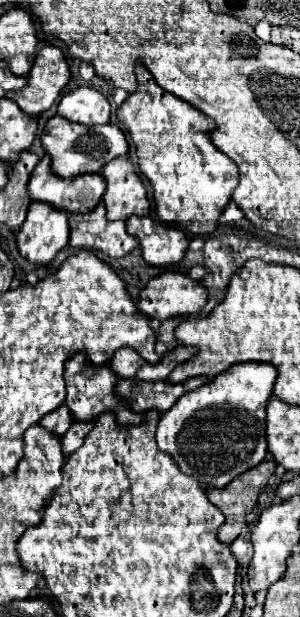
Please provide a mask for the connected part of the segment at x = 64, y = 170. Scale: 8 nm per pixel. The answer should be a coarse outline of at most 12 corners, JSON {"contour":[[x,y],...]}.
{"contour":[[52,117],[42,145],[60,177],[128,153],[120,127]]}

